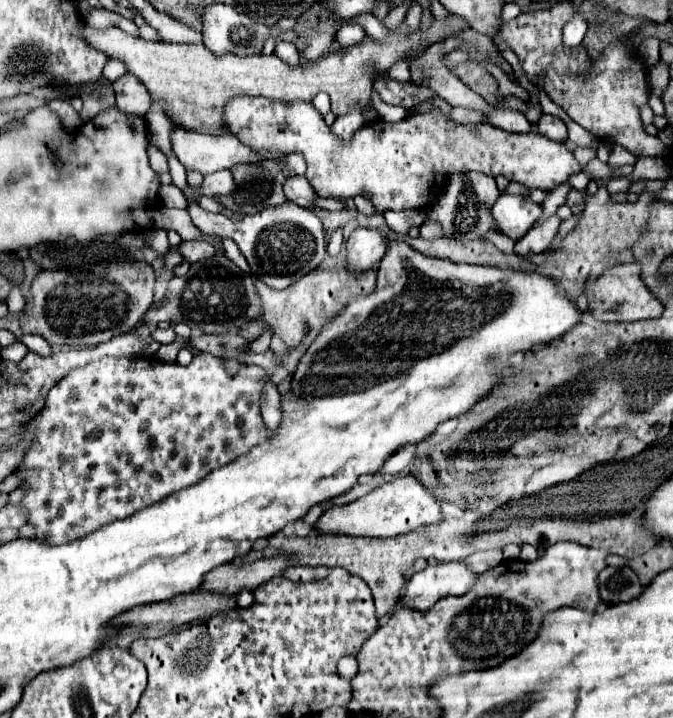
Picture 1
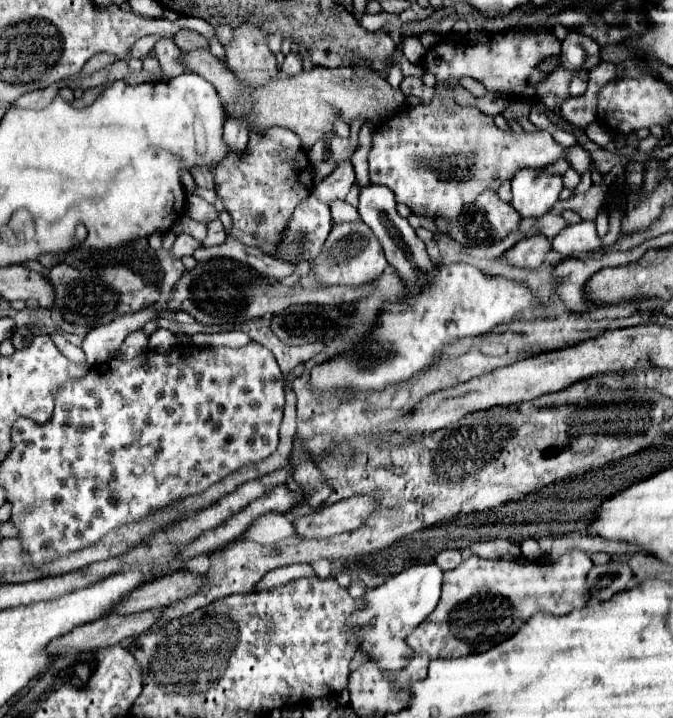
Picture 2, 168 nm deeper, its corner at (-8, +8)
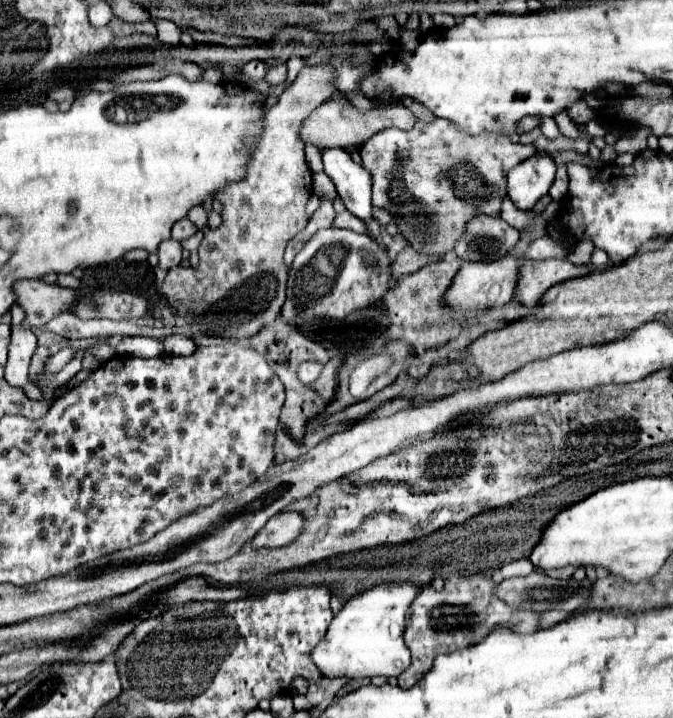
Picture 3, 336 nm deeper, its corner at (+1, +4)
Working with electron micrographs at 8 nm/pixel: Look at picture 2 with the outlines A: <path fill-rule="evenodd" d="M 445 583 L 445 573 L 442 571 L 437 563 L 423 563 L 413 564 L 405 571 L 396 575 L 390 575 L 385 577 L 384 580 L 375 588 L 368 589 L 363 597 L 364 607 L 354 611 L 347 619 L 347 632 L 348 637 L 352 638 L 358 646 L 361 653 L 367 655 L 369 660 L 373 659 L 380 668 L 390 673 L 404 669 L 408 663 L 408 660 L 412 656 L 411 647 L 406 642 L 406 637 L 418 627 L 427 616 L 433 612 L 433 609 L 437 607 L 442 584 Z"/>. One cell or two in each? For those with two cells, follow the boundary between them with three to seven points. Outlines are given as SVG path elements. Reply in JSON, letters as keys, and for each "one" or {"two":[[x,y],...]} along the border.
{"A":"one"}

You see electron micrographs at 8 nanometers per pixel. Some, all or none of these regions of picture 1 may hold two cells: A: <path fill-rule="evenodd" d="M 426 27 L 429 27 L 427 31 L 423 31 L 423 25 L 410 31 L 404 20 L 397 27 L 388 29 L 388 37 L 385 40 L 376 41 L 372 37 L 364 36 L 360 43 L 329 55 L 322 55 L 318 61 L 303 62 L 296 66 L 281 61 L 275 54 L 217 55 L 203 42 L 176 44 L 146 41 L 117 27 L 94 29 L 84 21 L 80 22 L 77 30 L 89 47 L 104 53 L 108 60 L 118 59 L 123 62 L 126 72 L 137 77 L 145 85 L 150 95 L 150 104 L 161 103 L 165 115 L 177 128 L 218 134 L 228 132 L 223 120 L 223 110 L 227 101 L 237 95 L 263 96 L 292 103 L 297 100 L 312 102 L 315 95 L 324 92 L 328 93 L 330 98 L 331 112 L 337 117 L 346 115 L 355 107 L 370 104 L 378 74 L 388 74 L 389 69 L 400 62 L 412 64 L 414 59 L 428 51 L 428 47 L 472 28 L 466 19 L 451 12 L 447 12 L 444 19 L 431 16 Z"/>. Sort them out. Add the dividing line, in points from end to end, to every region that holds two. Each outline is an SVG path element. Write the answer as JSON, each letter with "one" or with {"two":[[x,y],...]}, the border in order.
{"A":"one"}

